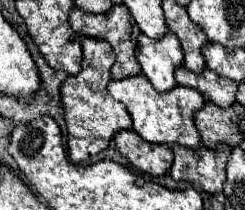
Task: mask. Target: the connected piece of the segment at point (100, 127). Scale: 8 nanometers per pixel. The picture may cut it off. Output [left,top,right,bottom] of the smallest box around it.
[62,39,132,163]

